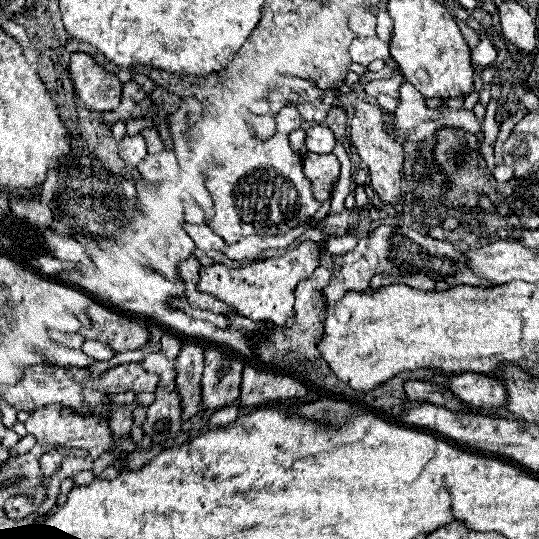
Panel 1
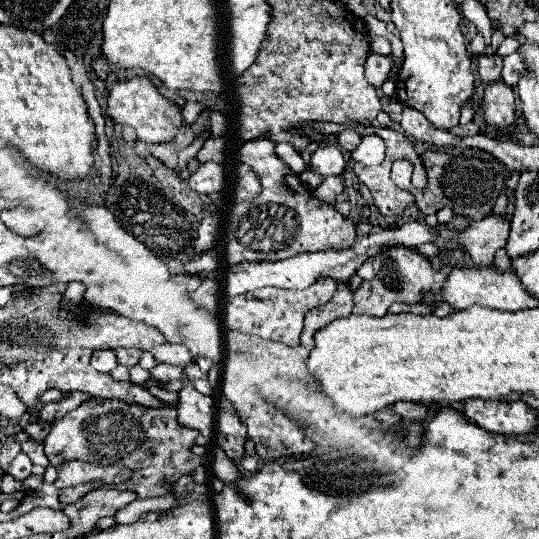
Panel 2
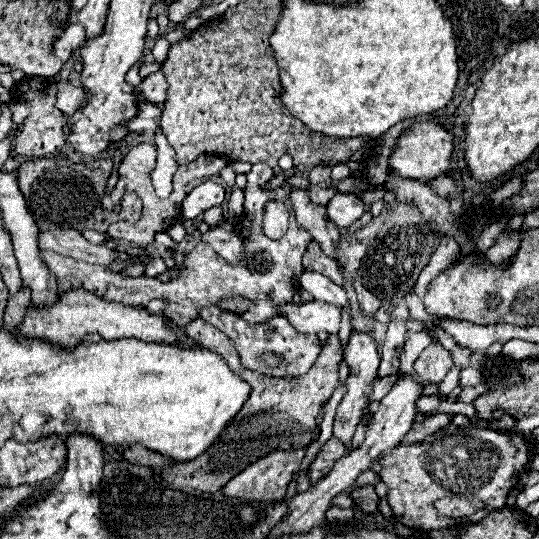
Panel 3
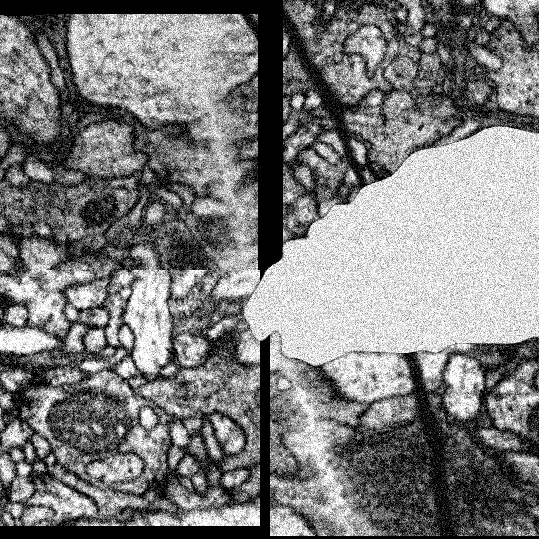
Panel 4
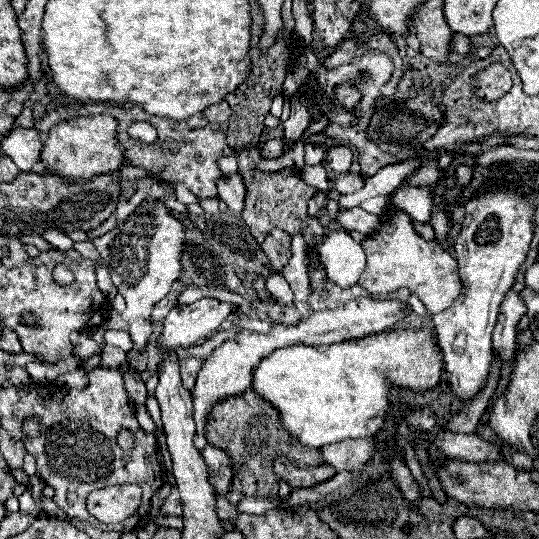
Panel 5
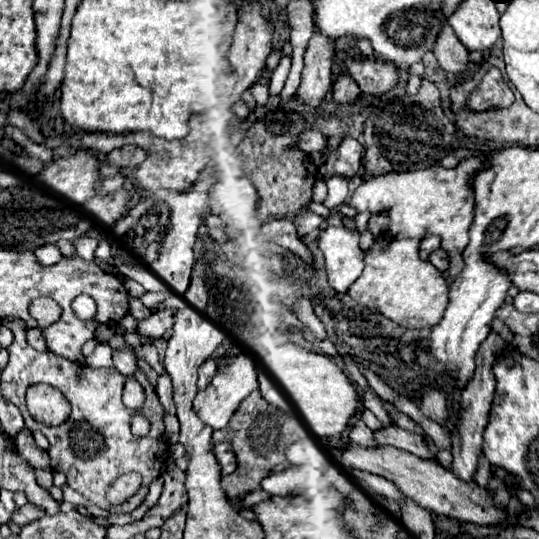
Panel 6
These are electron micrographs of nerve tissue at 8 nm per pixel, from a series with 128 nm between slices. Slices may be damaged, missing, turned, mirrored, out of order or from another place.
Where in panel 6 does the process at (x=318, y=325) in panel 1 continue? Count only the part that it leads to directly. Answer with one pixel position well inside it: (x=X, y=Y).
(x=261, y=435)

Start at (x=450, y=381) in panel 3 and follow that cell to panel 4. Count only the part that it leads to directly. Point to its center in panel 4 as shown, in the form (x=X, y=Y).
(x=95, y=317)

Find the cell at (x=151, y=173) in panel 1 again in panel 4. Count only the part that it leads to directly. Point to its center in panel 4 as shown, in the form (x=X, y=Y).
(x=253, y=150)

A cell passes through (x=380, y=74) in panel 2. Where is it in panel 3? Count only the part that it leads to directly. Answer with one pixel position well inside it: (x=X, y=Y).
(x=153, y=88)

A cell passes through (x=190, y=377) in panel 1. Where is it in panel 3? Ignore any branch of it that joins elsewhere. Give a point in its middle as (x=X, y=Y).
(x=361, y=356)

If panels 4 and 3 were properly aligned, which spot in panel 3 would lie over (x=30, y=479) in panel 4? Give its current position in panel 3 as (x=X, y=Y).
(x=528, y=520)

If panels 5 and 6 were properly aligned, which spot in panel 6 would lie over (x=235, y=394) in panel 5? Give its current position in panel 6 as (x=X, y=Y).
(x=248, y=385)

